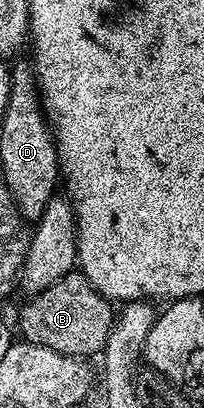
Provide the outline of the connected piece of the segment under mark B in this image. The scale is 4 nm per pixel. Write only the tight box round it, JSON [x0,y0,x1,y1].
[18,270,114,359]

